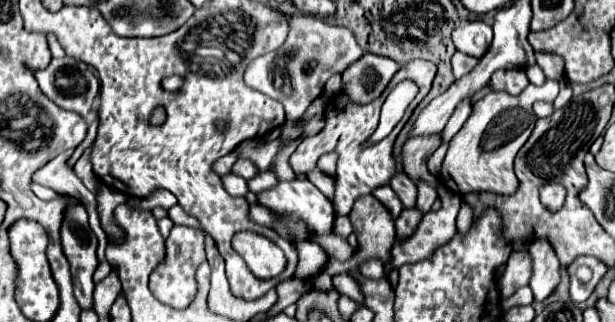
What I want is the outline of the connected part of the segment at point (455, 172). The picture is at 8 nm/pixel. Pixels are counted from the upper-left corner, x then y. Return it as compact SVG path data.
M544 83L542 87L528 85L520 95L508 95L504 91L490 91L472 105L472 115L464 127L452 137L450 149L444 157L442 171L438 175L450 191L466 195L472 191L490 191L498 195L512 195L518 189L514 175L514 157L520 147L528 141L536 115L532 111L534 101L554 101L558 97L560 83Z

